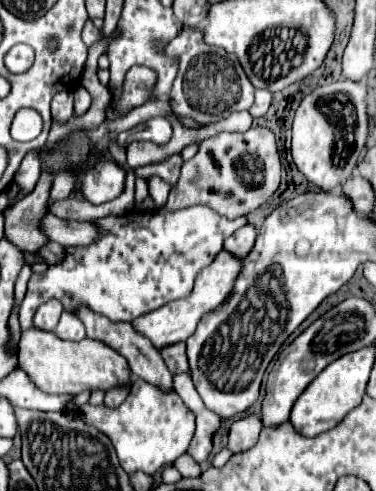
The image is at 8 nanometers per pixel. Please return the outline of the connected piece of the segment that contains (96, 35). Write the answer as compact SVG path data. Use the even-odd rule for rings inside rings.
M87 20L85 28L83 28L83 42L85 42L85 46L91 46L91 44L95 44L99 40L103 40L103 32L97 30L91 20Z

